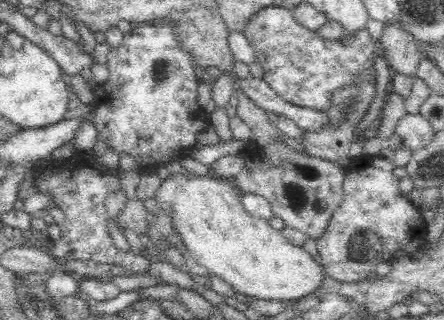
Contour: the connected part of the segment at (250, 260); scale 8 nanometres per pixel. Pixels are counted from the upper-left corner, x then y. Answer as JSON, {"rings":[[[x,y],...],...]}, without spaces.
{"rings":[[[172,174],[161,182],[155,199],[157,203],[164,203],[174,209],[176,229],[182,233],[184,248],[190,251],[196,264],[224,279],[237,292],[257,299],[295,304],[322,288],[326,274],[320,262],[314,260],[302,247],[291,244],[280,231],[270,226],[269,221],[250,216],[242,206],[240,192],[232,183],[226,184],[225,180],[218,180],[209,174]]]}

